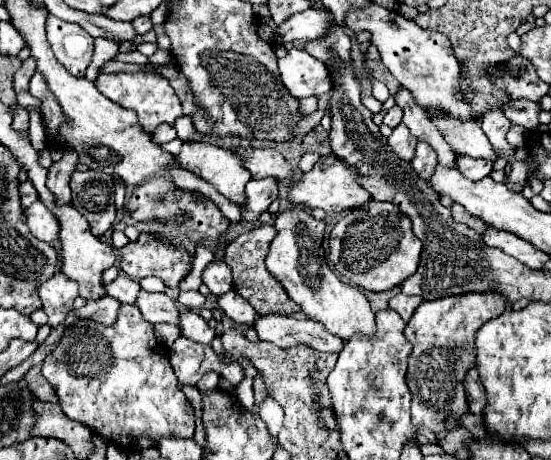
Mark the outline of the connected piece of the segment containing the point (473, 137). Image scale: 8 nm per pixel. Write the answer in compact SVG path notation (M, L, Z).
M435 114L433 124L439 128L443 138L451 144L451 148L459 154L467 154L471 158L483 160L499 160L503 158L489 142L485 132L477 122L459 122L457 118L449 118L447 114Z

